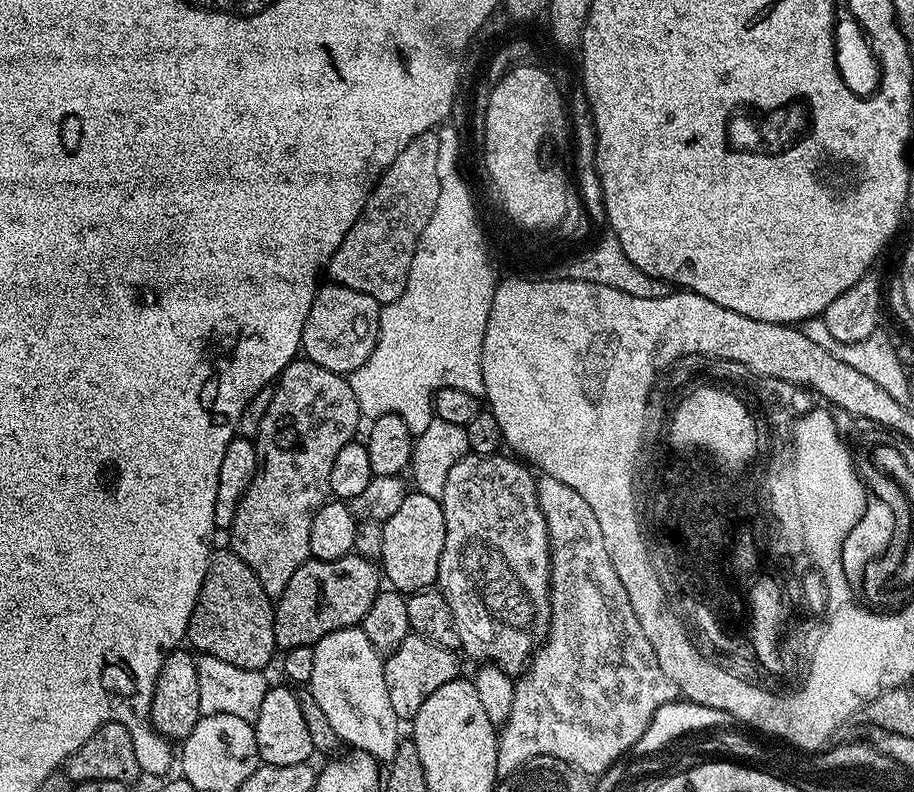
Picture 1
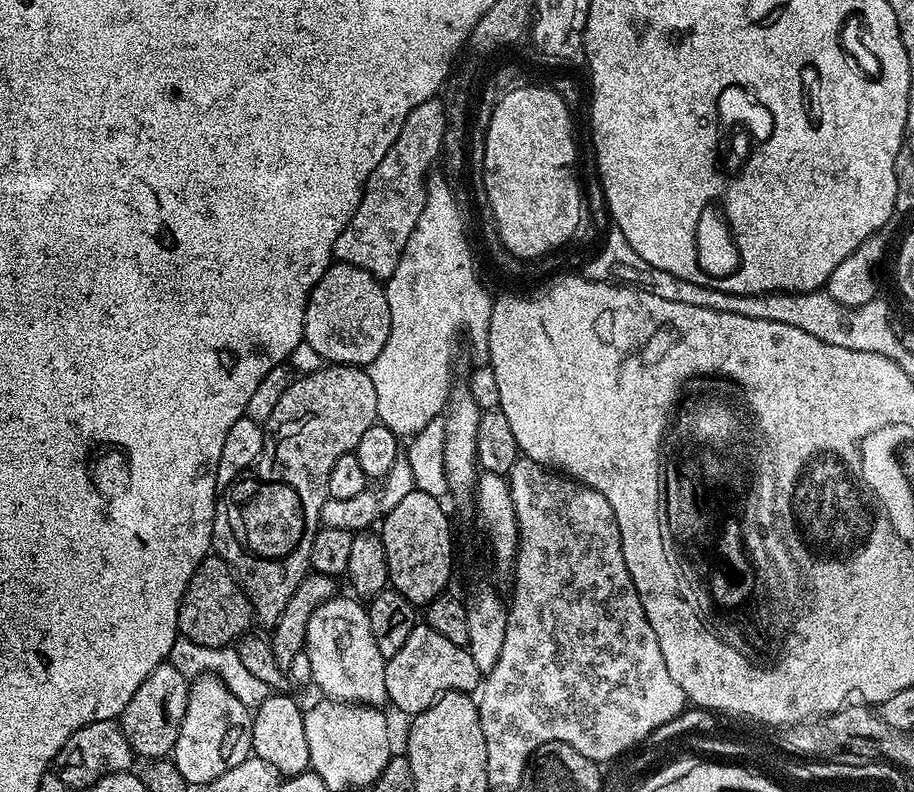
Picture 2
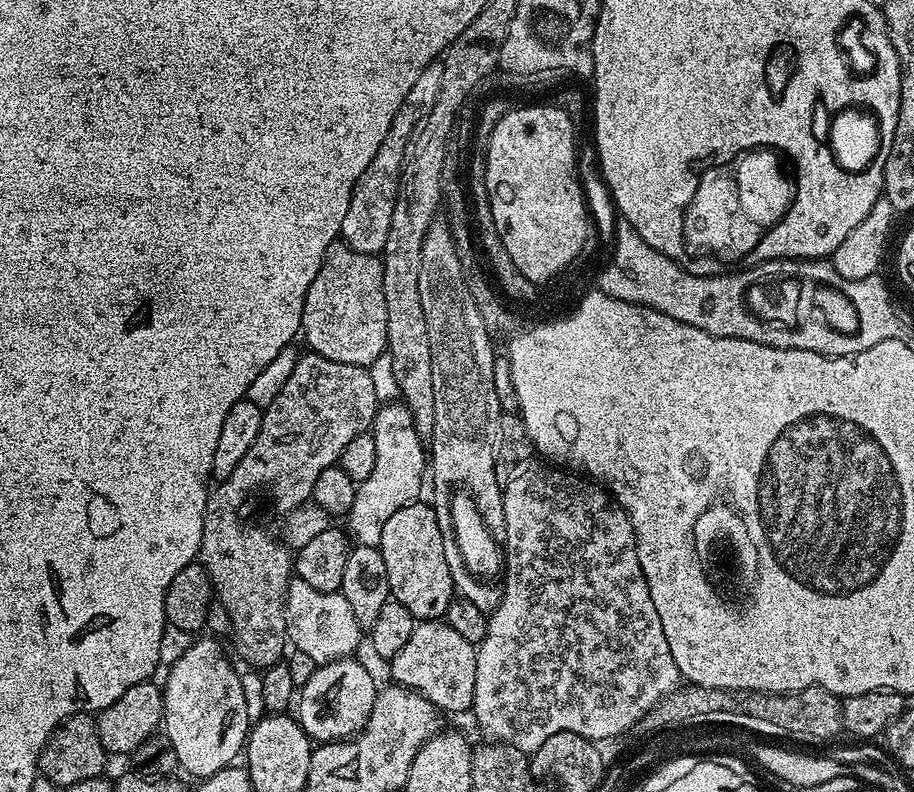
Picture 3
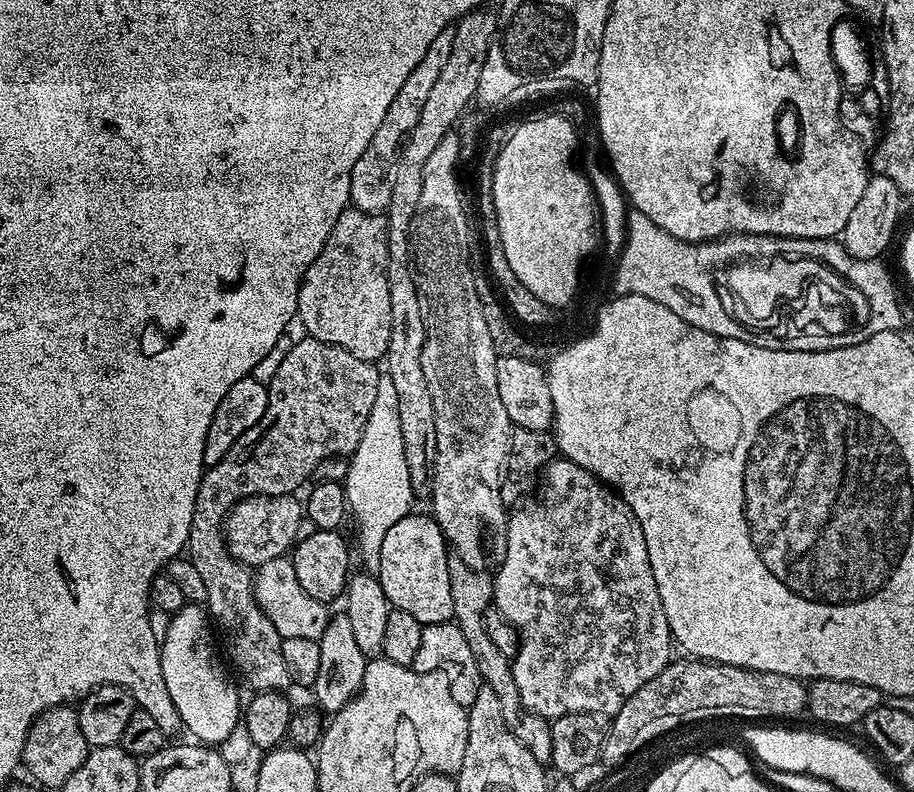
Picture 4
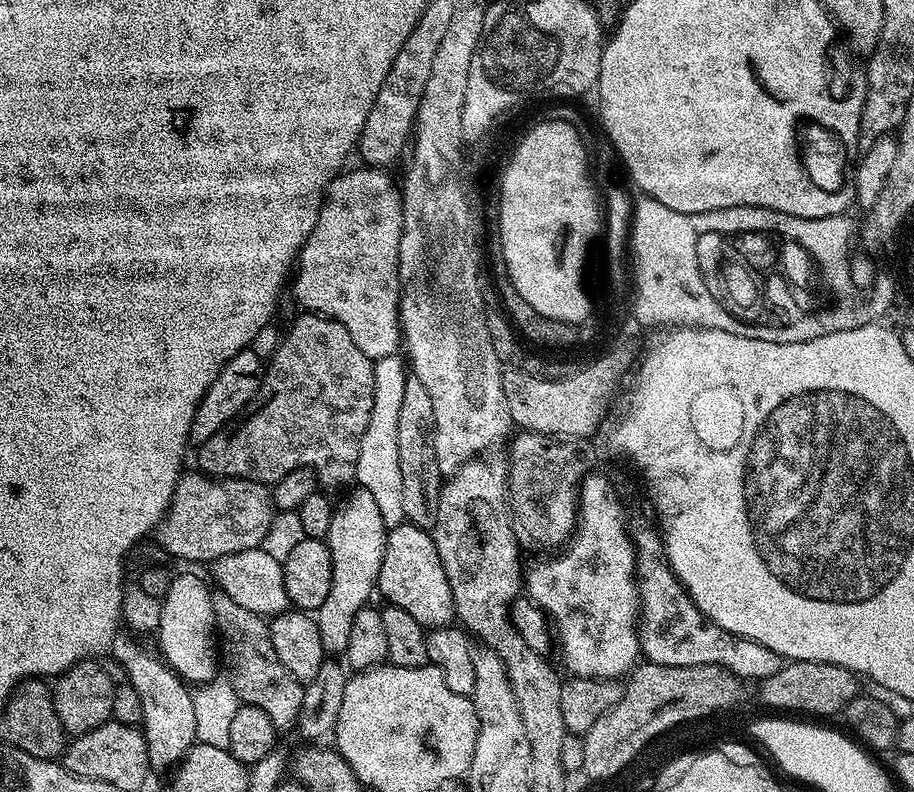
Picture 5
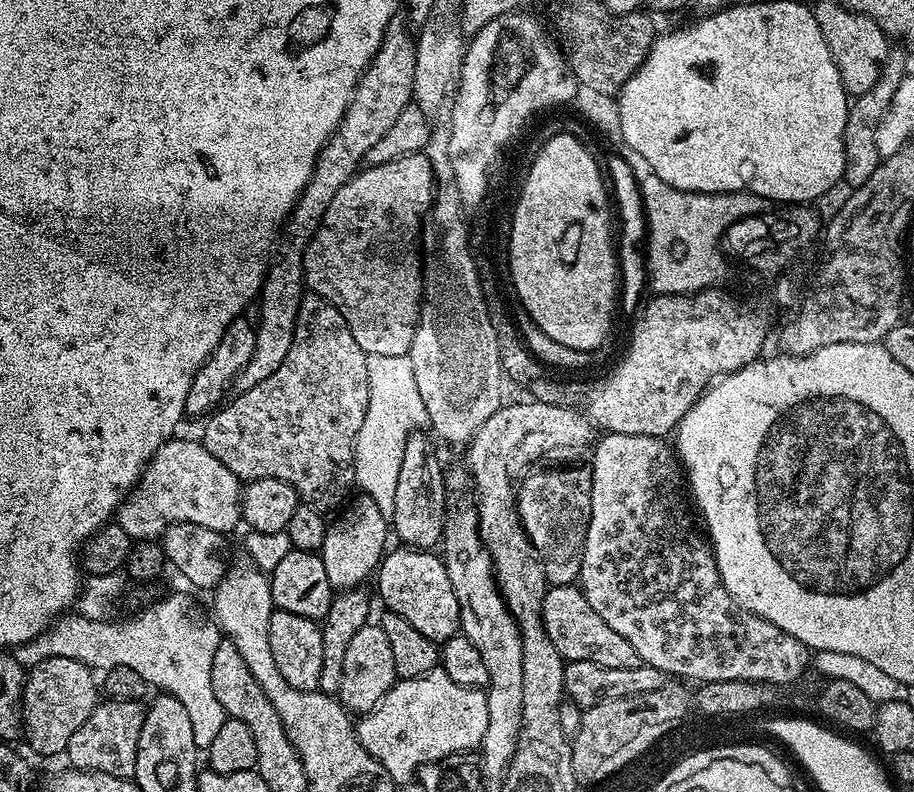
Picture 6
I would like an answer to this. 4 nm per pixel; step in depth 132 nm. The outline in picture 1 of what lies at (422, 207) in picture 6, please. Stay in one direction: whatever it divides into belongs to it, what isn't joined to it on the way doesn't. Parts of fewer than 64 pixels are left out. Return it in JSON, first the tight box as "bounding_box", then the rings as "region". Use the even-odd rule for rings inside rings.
{"bounding_box":[300,283,381,374],"region":[[[321,283],[302,330],[300,347],[303,355],[331,372],[347,374],[358,370],[376,348],[381,307],[370,294],[350,290],[341,284]]]}

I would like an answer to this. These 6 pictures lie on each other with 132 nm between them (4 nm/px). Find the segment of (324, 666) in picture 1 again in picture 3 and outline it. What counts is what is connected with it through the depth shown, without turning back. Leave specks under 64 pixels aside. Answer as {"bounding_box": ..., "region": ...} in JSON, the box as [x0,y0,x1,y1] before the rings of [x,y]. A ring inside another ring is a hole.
{"bounding_box":[284,578,362,666],"region":[[[298,578],[292,579],[288,587],[288,597],[284,603],[286,626],[288,627],[288,644],[295,651],[314,658],[317,666],[329,664],[335,660],[351,657],[360,644],[362,629],[350,602],[341,592],[319,592],[314,586],[306,586]]]}

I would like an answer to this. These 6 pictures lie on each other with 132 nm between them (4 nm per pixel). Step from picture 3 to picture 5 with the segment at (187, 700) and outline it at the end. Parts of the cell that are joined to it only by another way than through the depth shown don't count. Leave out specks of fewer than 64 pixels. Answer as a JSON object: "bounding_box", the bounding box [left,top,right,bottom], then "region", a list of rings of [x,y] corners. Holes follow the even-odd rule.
{"bounding_box":[159,572,218,686],"region":[[[192,572],[173,575],[170,590],[166,590],[164,599],[160,601],[159,655],[181,680],[192,686],[206,684],[218,676],[218,633],[212,605],[213,589],[205,580]]]}

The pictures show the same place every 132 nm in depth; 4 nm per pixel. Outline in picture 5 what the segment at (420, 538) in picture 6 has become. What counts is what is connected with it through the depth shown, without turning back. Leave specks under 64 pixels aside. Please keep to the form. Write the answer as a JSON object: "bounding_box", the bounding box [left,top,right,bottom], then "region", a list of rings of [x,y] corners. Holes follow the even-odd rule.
{"bounding_box":[398,375,442,530],"region":[[[409,375],[406,382],[406,394],[402,394],[402,411],[398,414],[398,466],[402,470],[402,510],[407,523],[429,530],[436,525],[438,498],[442,487],[440,467],[434,450],[435,437],[436,423],[434,422],[434,406],[430,403],[430,394],[427,393],[426,386],[418,382],[416,376]]]}

